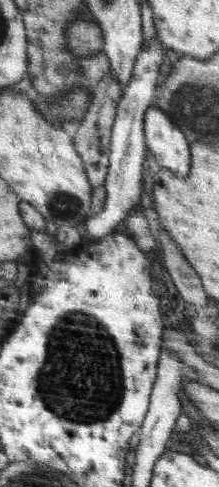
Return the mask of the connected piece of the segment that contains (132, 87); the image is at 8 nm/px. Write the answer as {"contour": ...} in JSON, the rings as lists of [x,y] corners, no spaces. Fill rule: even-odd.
{"contour":[[[150,36],[151,41],[137,55],[136,65],[133,69],[133,78],[127,83],[120,101],[117,105],[117,112],[111,129],[111,143],[109,154],[109,166],[105,179],[105,190],[107,193],[105,206],[100,213],[90,215],[82,223],[89,235],[84,236],[92,239],[102,239],[114,231],[115,227],[122,221],[129,211],[138,203],[142,195],[143,177],[142,172],[146,168],[145,133],[143,132],[143,121],[145,111],[152,105],[156,86],[164,74],[165,68],[162,65],[162,57],[166,49],[157,36]]]}

